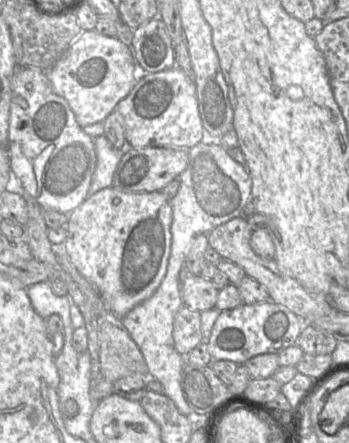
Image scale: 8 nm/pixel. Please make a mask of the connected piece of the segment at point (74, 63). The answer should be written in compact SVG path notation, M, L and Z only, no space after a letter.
M89 30L81 32L53 66L46 71L46 74L54 93L67 101L77 123L83 128L97 122L103 122L115 110L118 102L125 98L134 85L147 73L137 65L130 46L117 37L108 37L95 30Z

